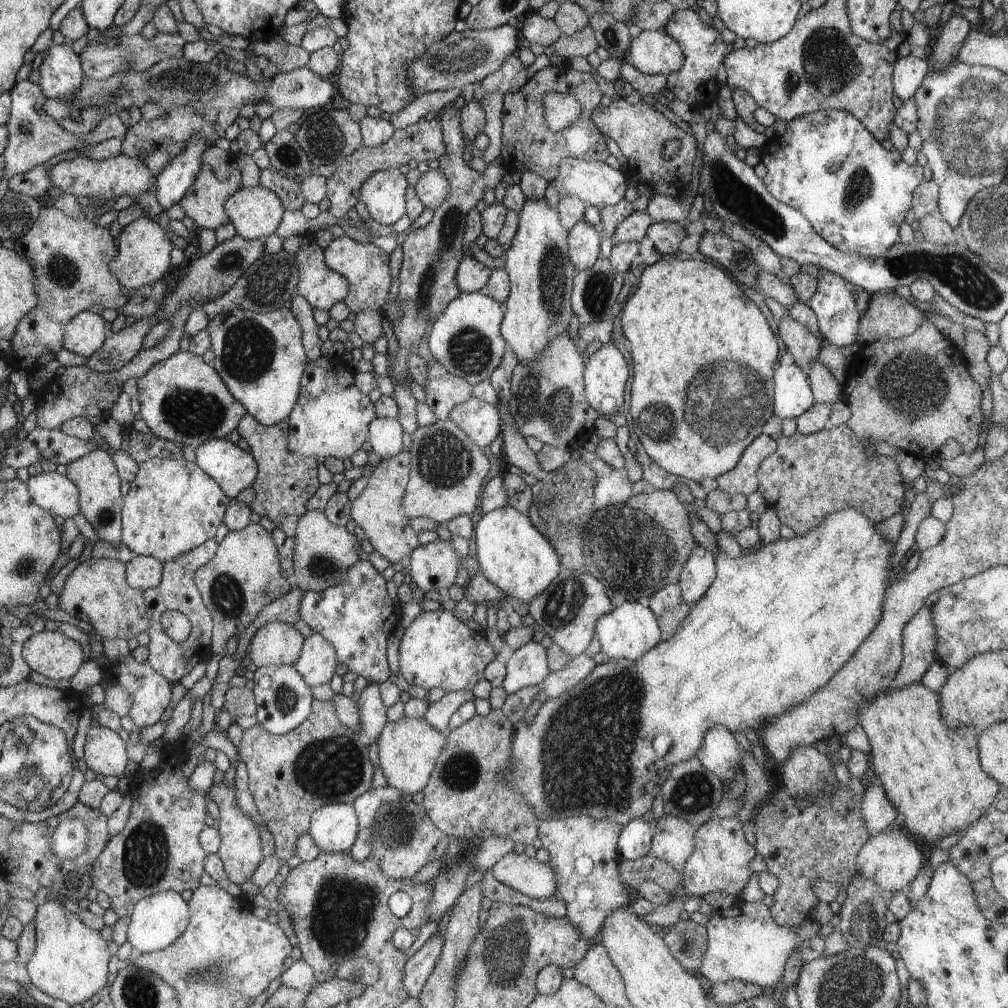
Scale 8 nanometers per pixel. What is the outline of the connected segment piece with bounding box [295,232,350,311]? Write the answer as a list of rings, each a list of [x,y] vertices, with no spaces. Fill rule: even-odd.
[[[314,233],[302,236],[306,240],[295,254],[299,268],[297,294],[302,295],[313,308],[329,311],[332,304],[347,298],[350,282],[328,266]]]

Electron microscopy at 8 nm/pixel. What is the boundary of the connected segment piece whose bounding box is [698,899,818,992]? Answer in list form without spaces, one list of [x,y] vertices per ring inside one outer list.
[[[740,899],[729,909],[714,911],[705,927],[707,944],[698,972],[713,983],[740,979],[763,986],[765,992],[771,991],[783,978],[791,952],[818,934],[816,921],[806,919],[798,926],[782,926],[772,918],[769,907],[764,903],[746,903]]]

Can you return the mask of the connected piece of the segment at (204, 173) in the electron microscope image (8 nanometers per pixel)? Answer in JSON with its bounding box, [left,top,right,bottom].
[178,145,242,231]

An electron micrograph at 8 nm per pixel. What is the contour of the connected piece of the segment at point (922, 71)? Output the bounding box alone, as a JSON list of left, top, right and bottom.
[893,54,930,101]

